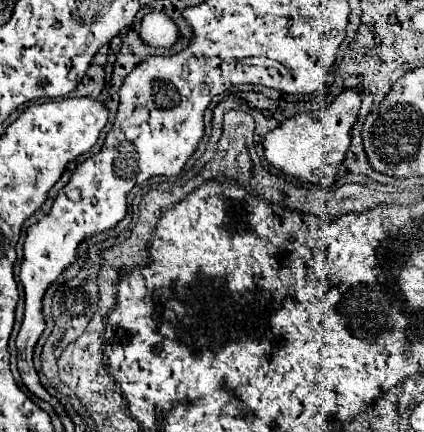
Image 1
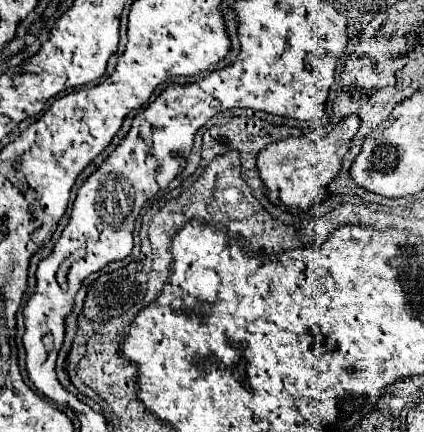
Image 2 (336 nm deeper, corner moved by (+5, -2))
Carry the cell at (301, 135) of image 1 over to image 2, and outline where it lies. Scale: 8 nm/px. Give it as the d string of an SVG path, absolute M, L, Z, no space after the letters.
M347 116L321 138L307 134L269 144L269 148L259 152L257 156L257 170L265 184L265 196L275 204L283 204L291 214L301 214L322 202L323 192L327 184L337 176L341 160L347 154L351 138L355 136L359 124L361 122L357 116Z

